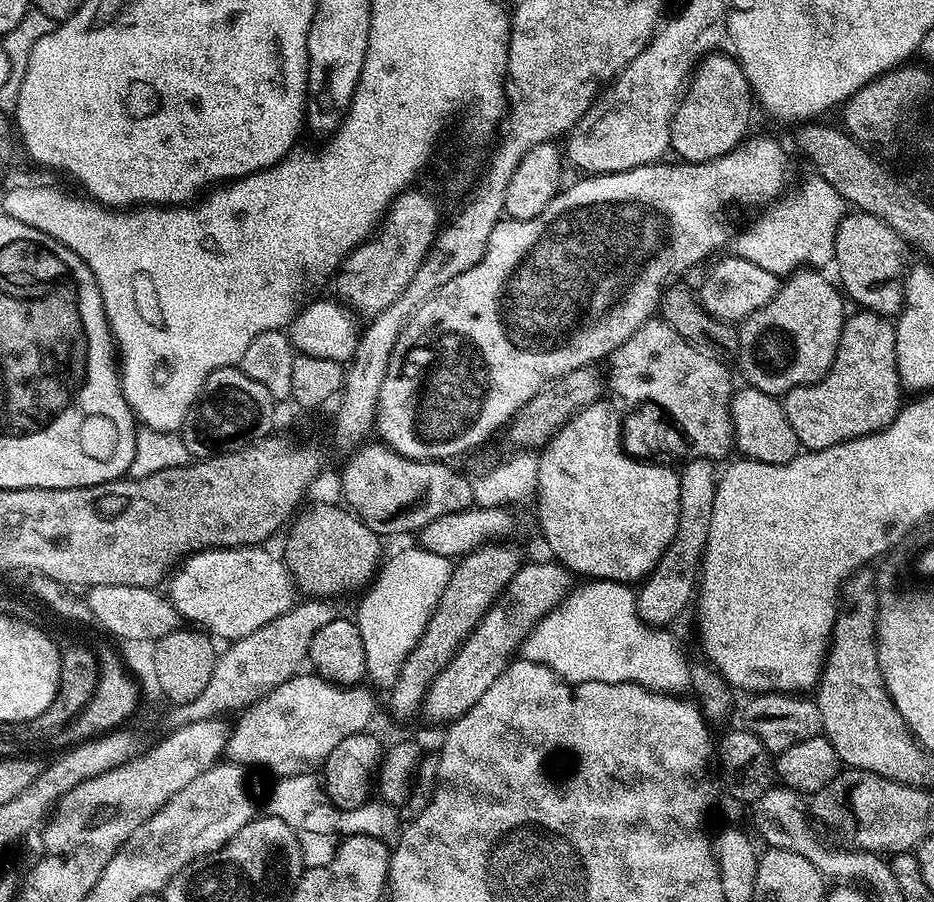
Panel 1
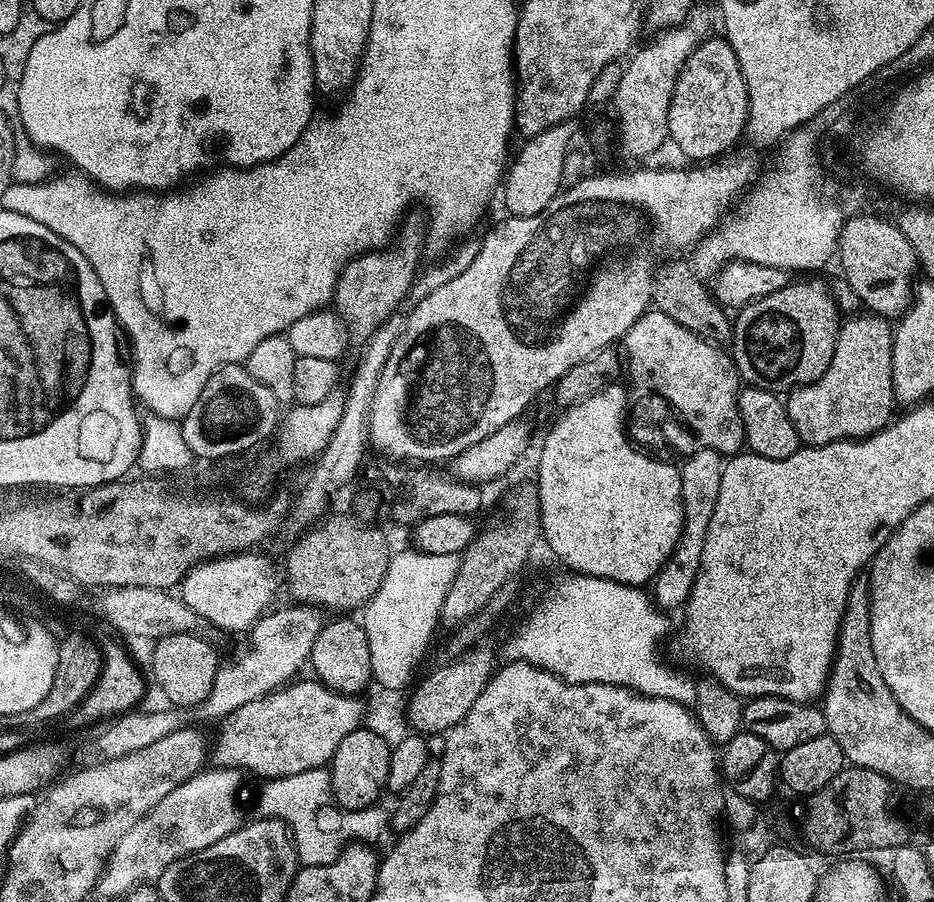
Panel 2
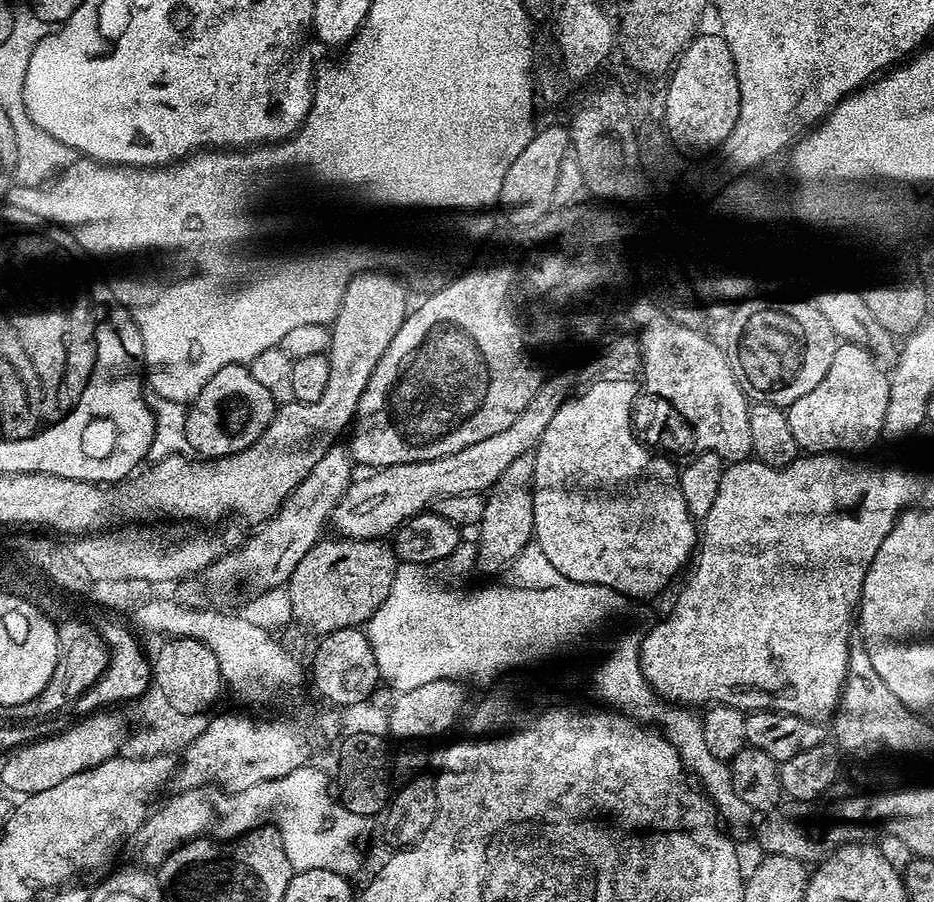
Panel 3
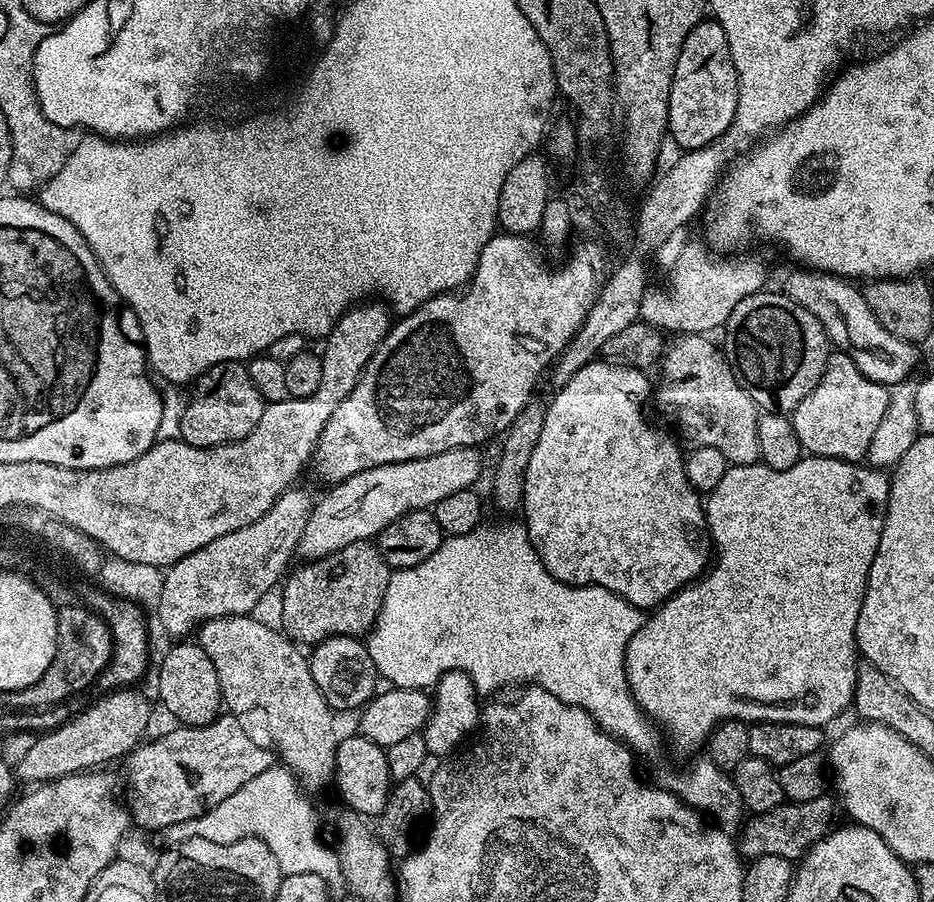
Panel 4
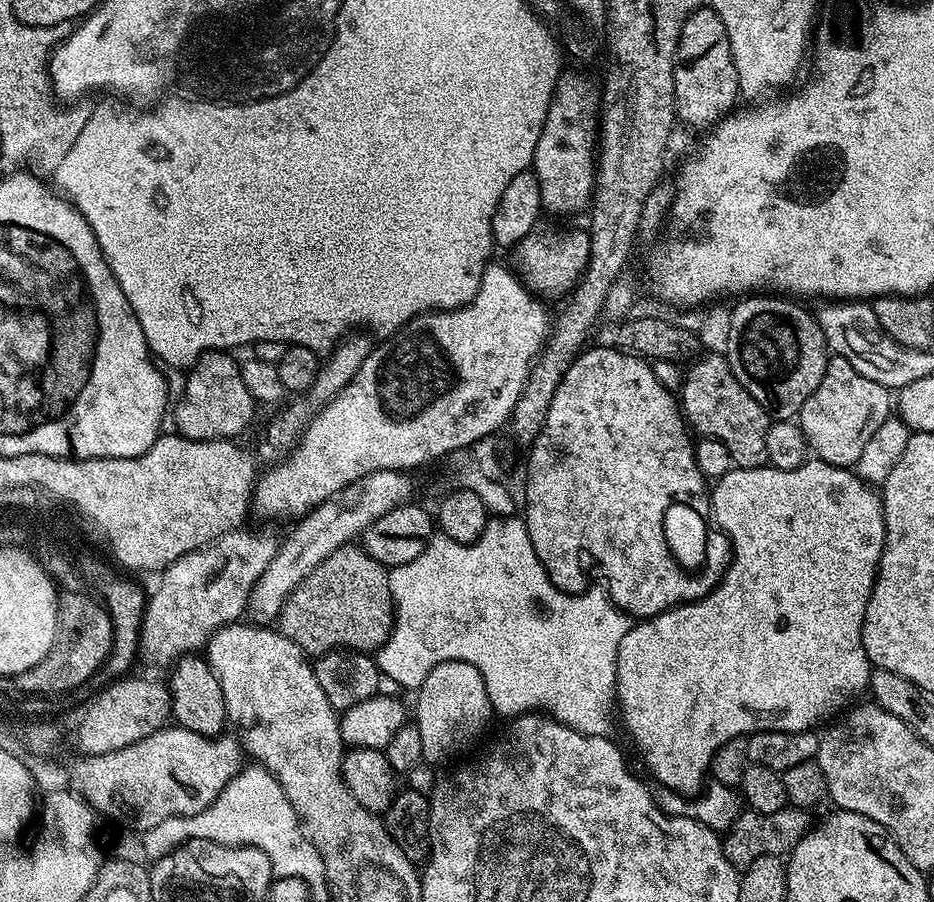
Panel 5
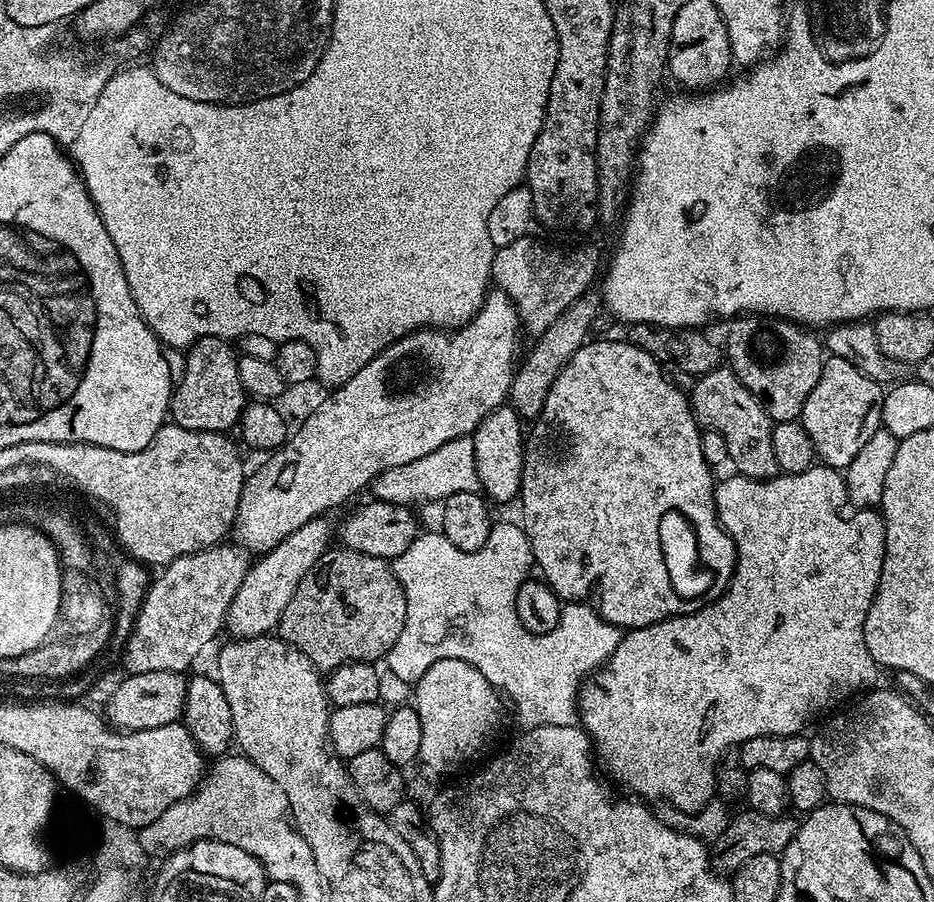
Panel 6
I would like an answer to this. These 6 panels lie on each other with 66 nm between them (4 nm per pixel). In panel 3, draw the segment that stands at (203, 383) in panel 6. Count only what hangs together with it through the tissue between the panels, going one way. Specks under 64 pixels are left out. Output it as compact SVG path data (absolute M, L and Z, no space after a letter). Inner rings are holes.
M245 365L222 366L222 370L218 370L218 374L211 376L206 386L202 386L202 390L187 405L188 417L184 420L184 440L196 451L193 453L200 458L238 454L238 450L246 450L246 446L253 444L263 434L266 426L276 415L277 407L274 398L270 398L266 389L255 381Z

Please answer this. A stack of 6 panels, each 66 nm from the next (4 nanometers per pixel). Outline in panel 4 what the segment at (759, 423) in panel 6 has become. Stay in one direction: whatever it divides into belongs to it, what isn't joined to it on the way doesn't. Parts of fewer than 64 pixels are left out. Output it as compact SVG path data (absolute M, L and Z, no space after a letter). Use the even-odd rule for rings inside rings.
M680 334L676 340L664 349L660 368L660 400L669 404L676 411L680 424L693 436L695 443L702 447L713 447L725 455L729 465L754 464L760 460L758 450L758 422L762 412L756 407L754 398L742 390L738 378L734 378L734 370L730 366L728 357L719 347L711 344L709 337L704 334Z

